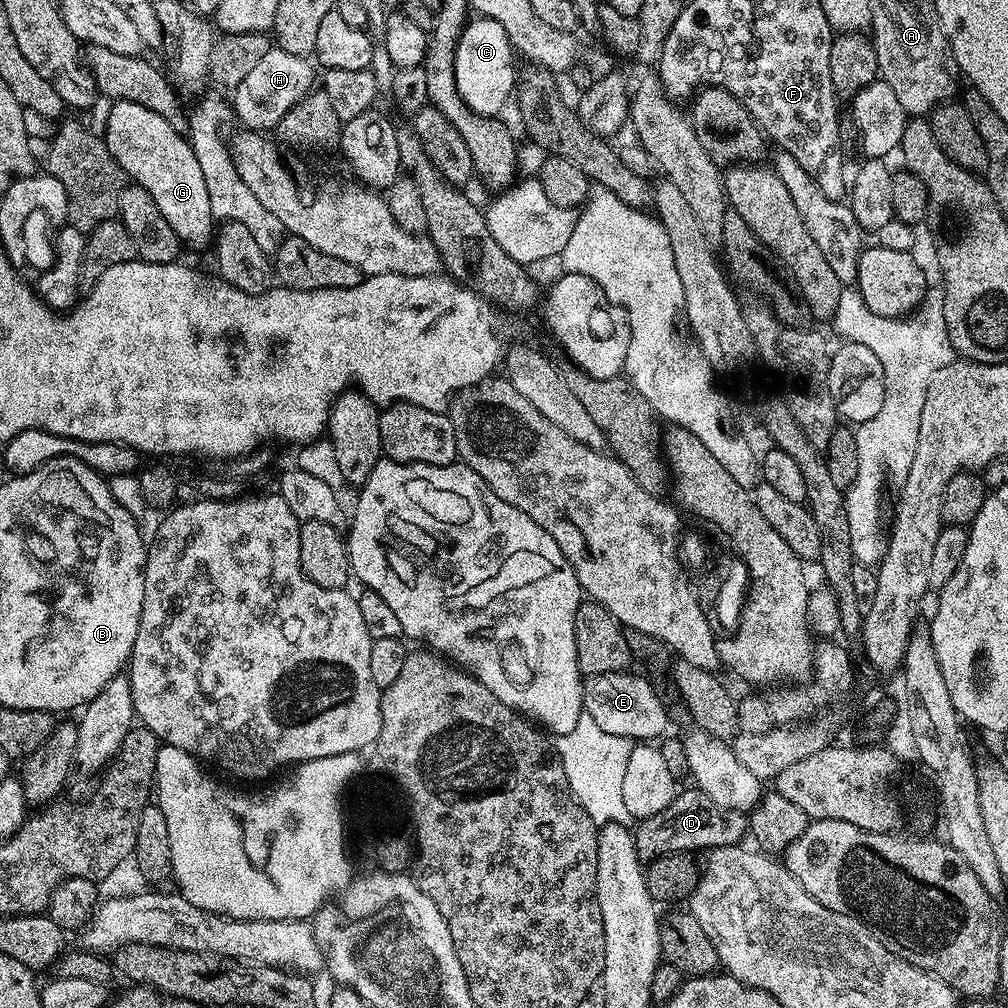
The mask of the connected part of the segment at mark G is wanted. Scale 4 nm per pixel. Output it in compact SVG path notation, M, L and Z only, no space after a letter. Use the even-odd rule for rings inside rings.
M115 101L108 112L102 135L110 154L122 166L129 181L143 186L158 202L162 218L170 222L170 230L188 247L211 245L214 240L214 217L206 192L202 169L184 132L174 130L162 114L138 106L138 102Z

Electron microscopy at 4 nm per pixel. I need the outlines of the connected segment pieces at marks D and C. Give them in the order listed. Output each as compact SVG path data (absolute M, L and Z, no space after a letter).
M688 786L688 789L677 791L675 798L670 802L670 806L666 806L666 810L658 810L658 814L643 817L639 821L640 824L634 828L636 838L636 849L640 855L641 861L651 862L659 856L671 856L673 854L692 854L695 848L704 848L703 850L711 850L714 848L731 848L741 843L743 836L749 835L748 816L739 808L723 808L718 806L718 802L714 802L714 798L710 798L706 794L702 794L699 788Z
M478 16L465 25L455 48L455 84L472 112L495 117L515 93L518 72L513 68L515 49L498 22Z

